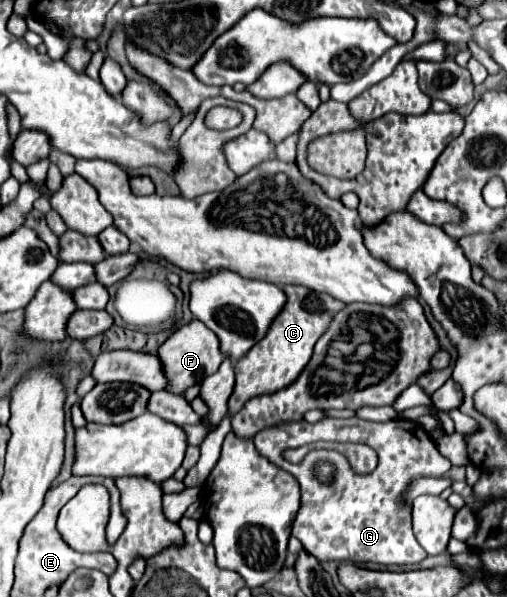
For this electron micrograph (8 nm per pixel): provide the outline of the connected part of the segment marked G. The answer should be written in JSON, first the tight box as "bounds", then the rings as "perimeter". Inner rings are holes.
{"bounds":[253,416,451,566],"perimeter":[[[357,416],[323,418],[315,424],[299,420],[279,424],[279,428],[265,428],[253,442],[263,456],[293,474],[301,484],[301,508],[295,518],[295,538],[299,538],[303,548],[321,562],[377,562],[389,566],[419,564],[427,556],[413,536],[411,506],[407,506],[403,498],[405,488],[417,476],[445,476],[451,462],[437,450],[435,442],[419,422],[401,418],[389,422],[367,422]],[[317,440],[367,444],[377,452],[379,464],[371,474],[357,476],[351,468],[339,468],[337,452],[313,450],[301,464],[289,464],[279,456],[279,450],[298,448]],[[317,462],[333,464],[335,474],[331,482],[325,484],[315,478]]]}

